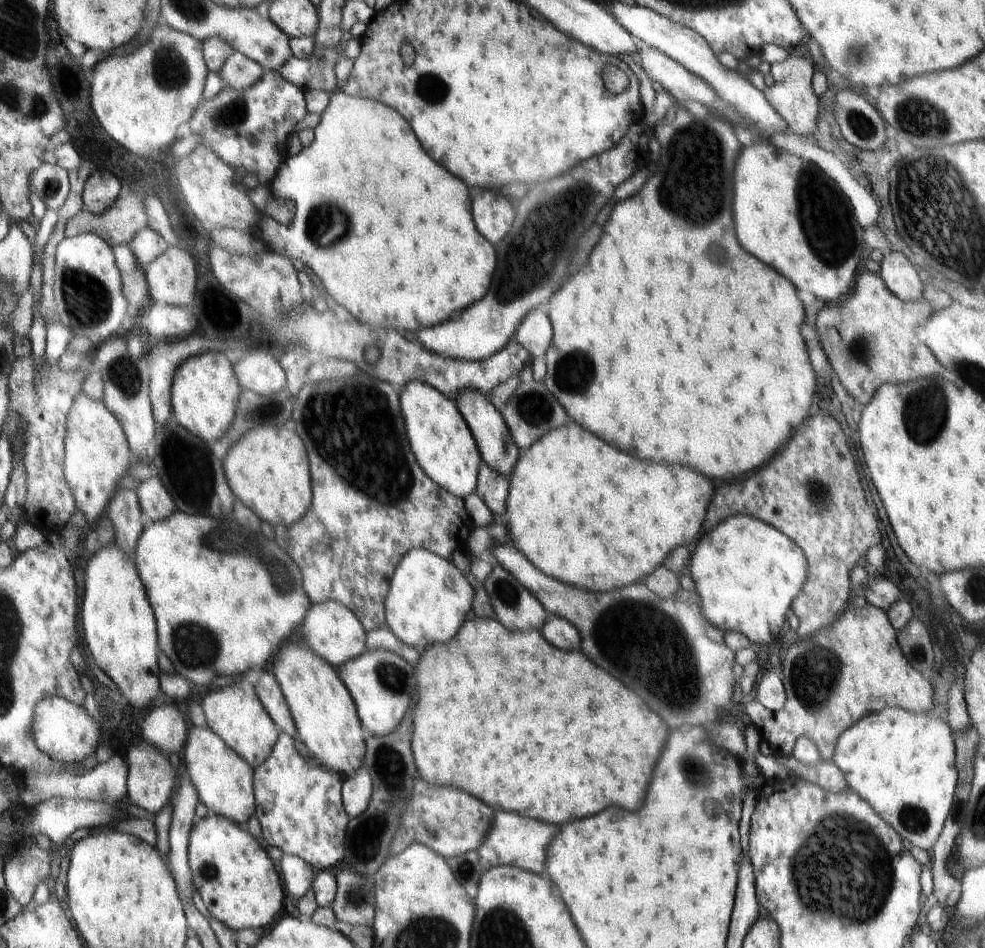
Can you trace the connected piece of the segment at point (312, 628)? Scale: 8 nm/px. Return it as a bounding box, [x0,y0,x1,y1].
[304,601,366,666]

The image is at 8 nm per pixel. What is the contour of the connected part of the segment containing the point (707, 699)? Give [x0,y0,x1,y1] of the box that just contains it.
[493,542,735,728]

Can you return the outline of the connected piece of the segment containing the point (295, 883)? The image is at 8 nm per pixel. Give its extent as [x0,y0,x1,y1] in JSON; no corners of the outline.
[279,853,317,898]

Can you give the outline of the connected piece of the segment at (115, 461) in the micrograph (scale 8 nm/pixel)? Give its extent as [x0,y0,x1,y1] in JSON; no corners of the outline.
[64,390,131,524]

